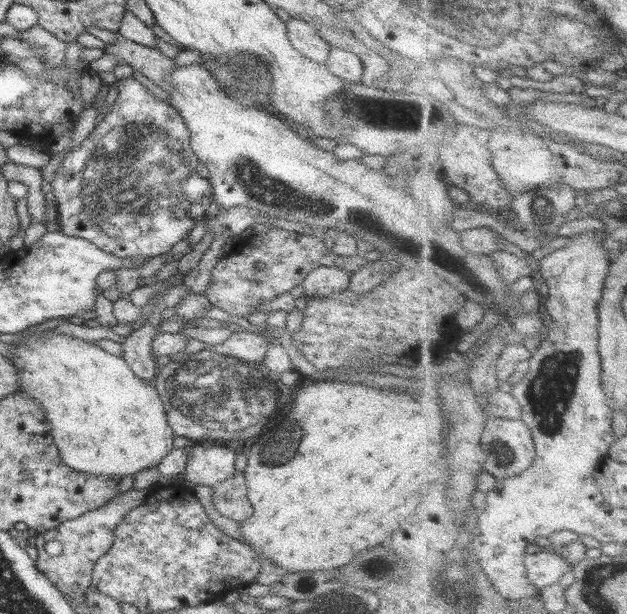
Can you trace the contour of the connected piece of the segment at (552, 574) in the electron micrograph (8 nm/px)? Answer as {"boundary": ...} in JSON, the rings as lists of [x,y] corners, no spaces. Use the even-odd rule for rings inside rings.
{"boundary":[[[549,549],[539,553],[526,553],[528,577],[541,590],[561,582],[561,576],[573,572],[575,564],[571,564],[562,554],[550,552]]]}

